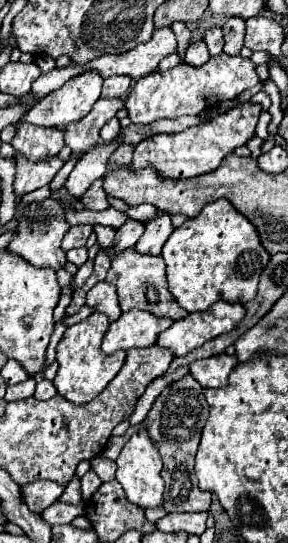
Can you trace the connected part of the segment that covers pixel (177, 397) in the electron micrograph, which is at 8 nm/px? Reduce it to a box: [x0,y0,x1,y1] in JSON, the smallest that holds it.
[103,373,211,513]

